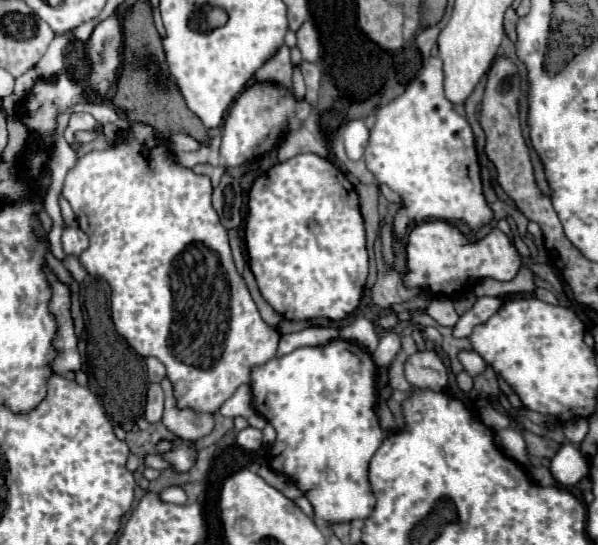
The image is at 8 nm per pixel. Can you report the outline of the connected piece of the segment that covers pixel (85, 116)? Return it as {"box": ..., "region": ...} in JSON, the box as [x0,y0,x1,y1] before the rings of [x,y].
{"box":[66,113,96,143],"region":[[[74,113],[74,115],[70,117],[68,129],[66,129],[66,141],[68,141],[68,143],[74,143],[74,131],[94,129],[94,125],[96,125],[96,119],[94,119],[90,113]]]}

